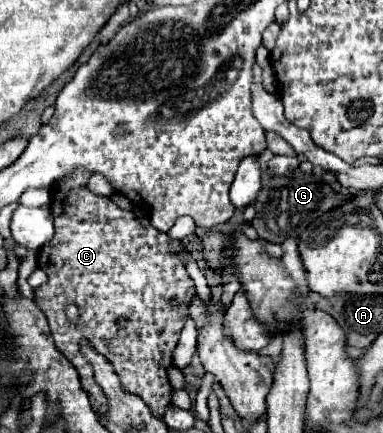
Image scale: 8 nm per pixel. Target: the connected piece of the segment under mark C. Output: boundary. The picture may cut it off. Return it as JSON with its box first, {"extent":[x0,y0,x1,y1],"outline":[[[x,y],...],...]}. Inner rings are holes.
{"extent":[33,171,195,417],"outline":[[[75,171],[53,189],[55,237],[39,249],[39,267],[49,275],[49,281],[35,289],[33,301],[45,313],[57,349],[75,365],[83,389],[93,393],[99,411],[105,409],[105,395],[93,383],[93,371],[77,351],[77,341],[81,339],[87,339],[105,355],[121,377],[123,387],[139,395],[155,417],[161,417],[171,403],[167,367],[179,341],[187,303],[195,295],[195,285],[183,261],[171,257],[171,251],[181,247],[181,243],[167,233],[157,233],[153,227],[141,227],[137,221],[127,219],[121,213],[133,211],[119,209],[109,197],[89,193],[85,189],[89,177],[89,171]],[[171,299],[181,303],[181,307],[173,307]],[[67,303],[79,307],[77,325],[71,325],[65,317]],[[119,317],[127,317],[127,327],[115,325]]]}

